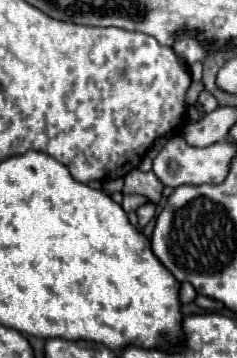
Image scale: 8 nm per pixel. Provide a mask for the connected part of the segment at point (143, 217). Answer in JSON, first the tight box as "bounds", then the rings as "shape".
{"bounds":[137,204,155,228],"shape":[[[143,204],[141,208],[137,208],[137,218],[139,218],[139,226],[141,226],[141,228],[143,228],[153,216],[155,216],[155,204]]]}

